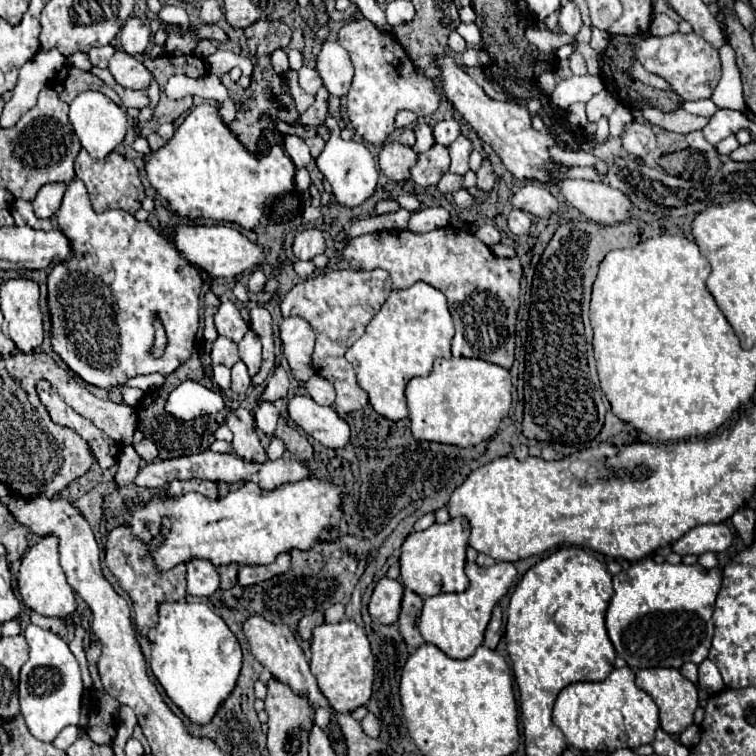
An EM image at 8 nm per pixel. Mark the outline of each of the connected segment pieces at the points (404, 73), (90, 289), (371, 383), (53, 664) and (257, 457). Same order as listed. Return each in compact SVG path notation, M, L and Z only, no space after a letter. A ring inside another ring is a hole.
M356 19L346 23L338 33L338 43L350 53L354 65L354 81L346 97L348 119L358 135L368 143L382 145L394 127L394 117L402 109L414 111L418 117L430 115L440 105L440 95L432 79L420 75L404 49L392 35L382 35L368 19Z
M72 179L64 193L64 201L56 213L60 229L72 243L72 259L52 267L48 275L48 309L52 315L52 349L62 361L80 375L86 383L110 389L122 385L136 375L170 375L184 365L192 351L198 331L198 297L202 289L202 277L194 265L190 265L176 249L160 235L148 221L136 221L122 209L94 213L88 191L80 179ZM110 293L116 299L116 307L110 307ZM154 313L162 317L166 329L166 349L162 357L152 355L154 347Z
M424 281L408 289L394 289L382 309L366 325L364 335L346 351L348 363L356 371L358 385L368 393L374 411L390 421L408 417L404 387L416 375L428 375L436 357L450 357L454 323L446 297Z
M28 625L24 637L30 645L30 657L20 671L20 713L24 715L26 725L36 739L54 741L64 727L78 725L84 693L80 667L68 649L68 643L52 631Z
M238 407L234 409L228 419L226 419L228 429L234 433L234 453L246 461L256 461L256 463L264 463L266 451L256 435L256 425L254 425L254 415L252 411L248 411L246 407Z

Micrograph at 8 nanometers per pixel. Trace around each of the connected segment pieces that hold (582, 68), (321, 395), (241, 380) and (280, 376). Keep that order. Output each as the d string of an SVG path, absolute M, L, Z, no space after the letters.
M574 51L574 53L570 55L570 69L572 69L574 75L586 75L586 61L584 61L582 53Z
M312 375L306 383L304 389L308 391L308 395L318 403L318 405L332 405L334 403L334 385L330 381L326 381L320 375Z
M238 361L238 363L232 367L232 385L230 385L230 389L232 389L234 393L238 393L238 395L244 395L244 393L248 391L250 383L252 383L252 381L250 381L248 369L244 367L242 361Z
M281 366L277 367L269 378L269 381L260 397L260 402L285 398L289 389L289 372Z

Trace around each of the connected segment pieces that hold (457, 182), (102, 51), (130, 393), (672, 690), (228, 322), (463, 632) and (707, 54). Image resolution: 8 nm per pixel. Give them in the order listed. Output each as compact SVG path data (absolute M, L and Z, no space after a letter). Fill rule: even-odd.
M444 173L438 183L438 189L442 193L452 193L452 191L458 191L460 187L462 187L462 177L454 175L454 173Z
M106 45L106 47L96 47L96 49L92 49L90 53L88 53L88 57L90 57L90 63L94 65L94 67L108 67L108 61L110 61L110 57L116 53L116 49L112 47L112 45Z
M124 387L122 389L122 397L124 397L124 401L130 405L130 407L136 407L138 403L140 403L140 399L142 399L142 391L140 389L130 389L130 387Z
M664 667L638 669L636 671L636 685L640 689L644 689L654 699L654 703L658 705L658 709L660 709L660 727L666 733L678 735L686 727L692 725L692 717L694 717L694 711L696 711L699 703L698 687L692 681L688 681L678 669L664 669Z
M222 301L216 315L214 315L214 323L216 323L216 329L220 335L232 339L234 343L240 343L242 337L246 335L248 331L248 325L246 321L242 319L238 307L232 303L232 301Z
M468 563L466 575L470 579L470 587L464 593L426 597L422 615L418 619L418 629L424 641L436 645L452 659L468 659L482 645L492 607L508 593L510 585L514 583L516 569L512 563L496 563L492 567L478 567L476 563Z
M672 33L666 37L646 37L638 41L634 53L646 71L664 77L684 101L708 99L722 75L718 51L704 37L696 33L688 33L688 35Z

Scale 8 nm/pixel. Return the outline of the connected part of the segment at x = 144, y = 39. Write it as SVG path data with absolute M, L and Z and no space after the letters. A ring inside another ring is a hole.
M130 17L120 31L122 49L128 55L144 55L150 47L150 37L152 37L150 27L146 27L138 17Z

